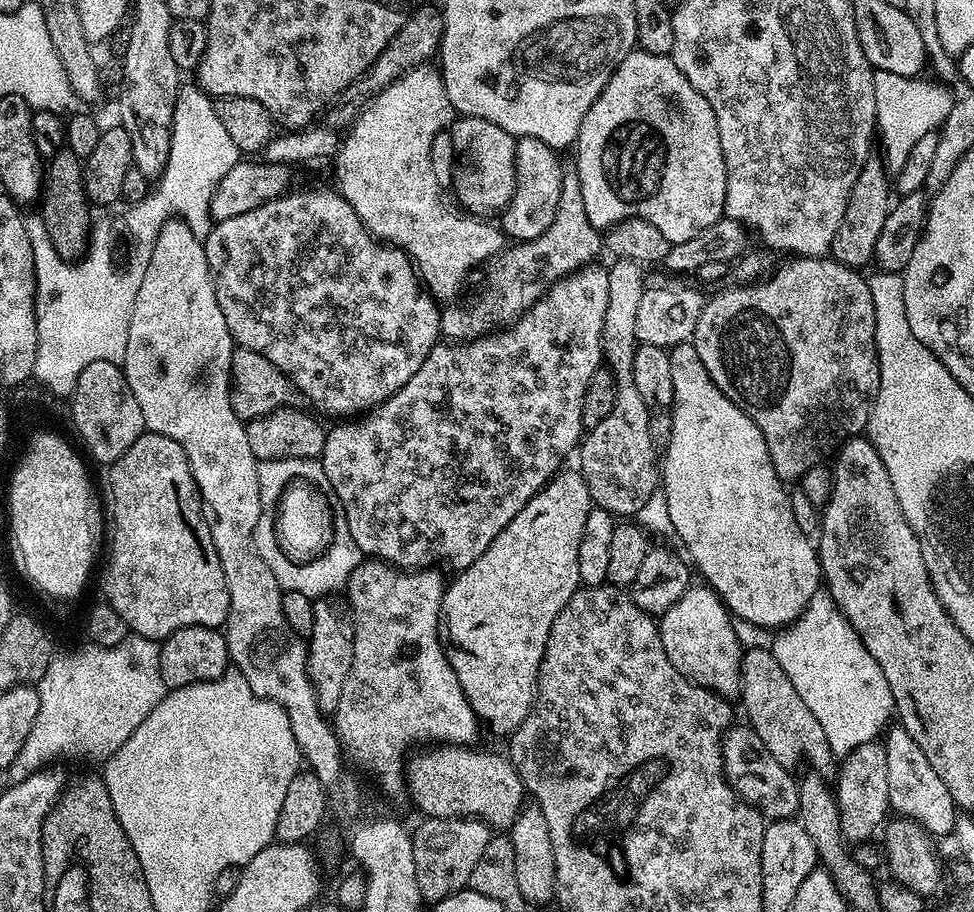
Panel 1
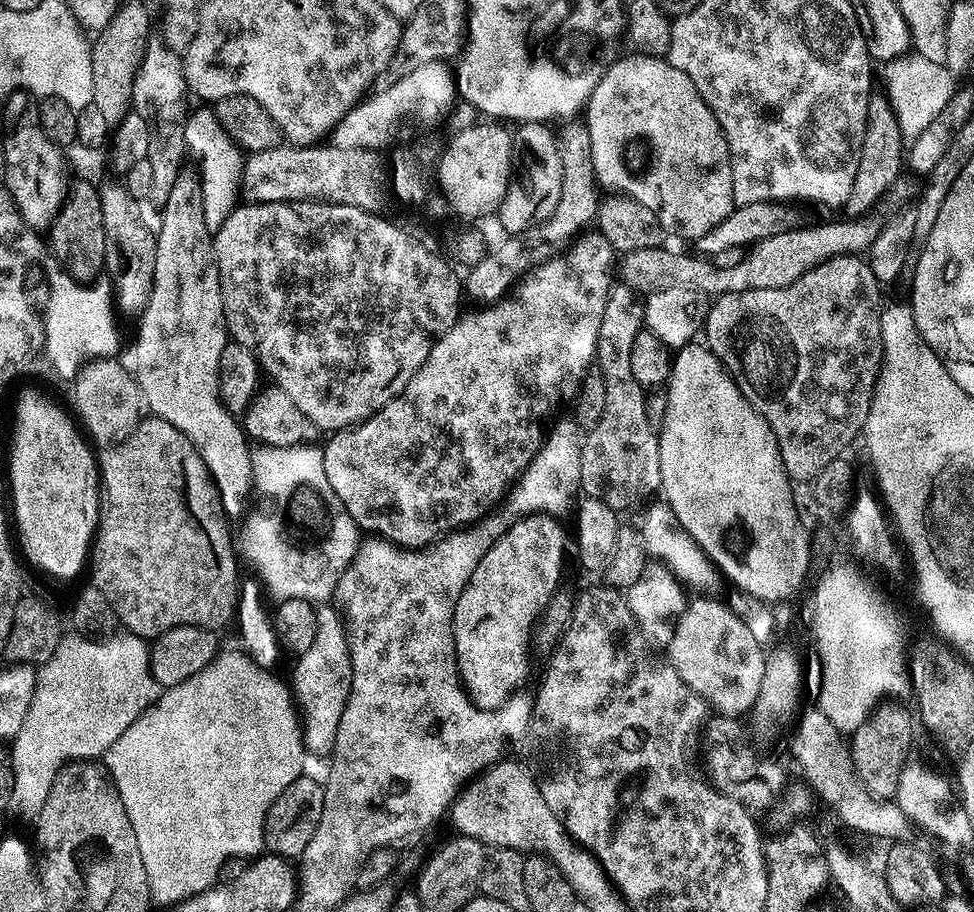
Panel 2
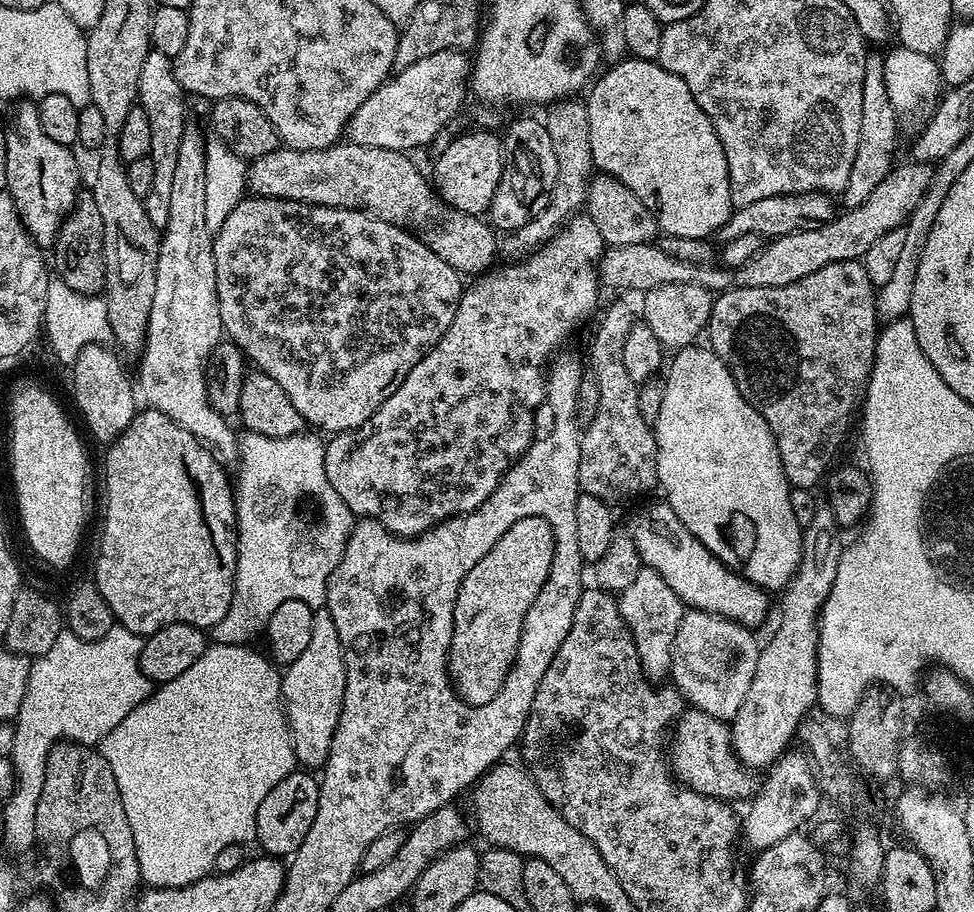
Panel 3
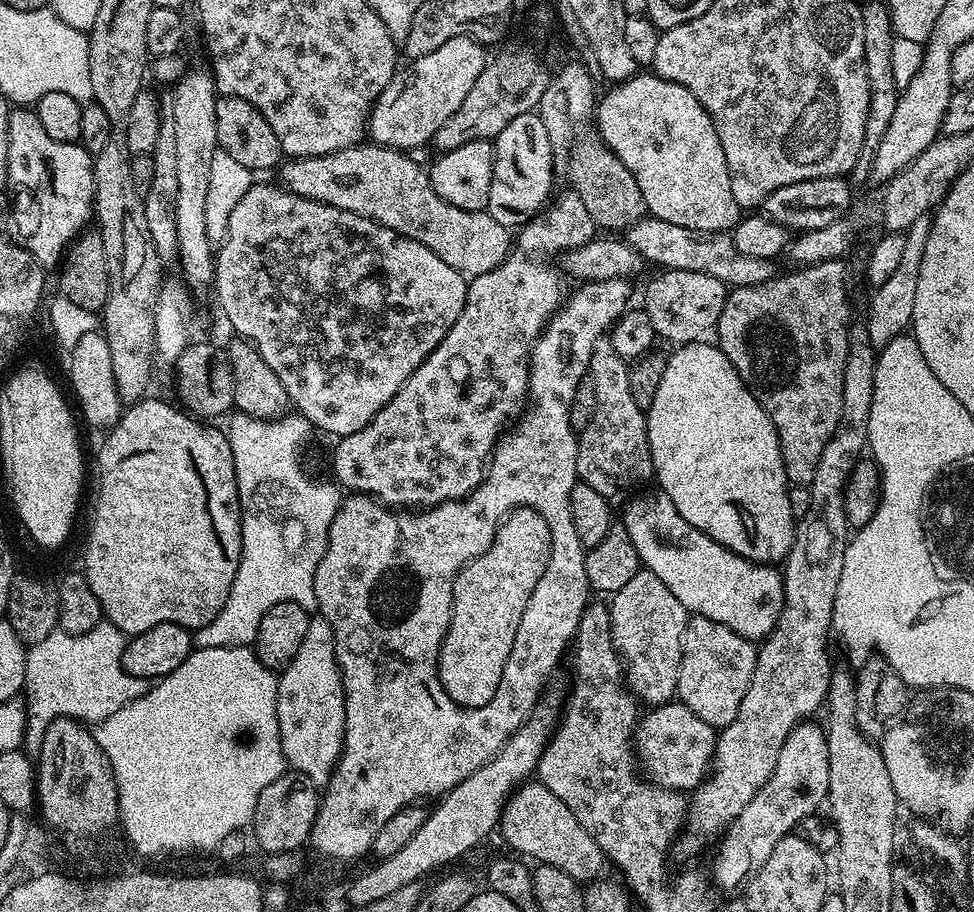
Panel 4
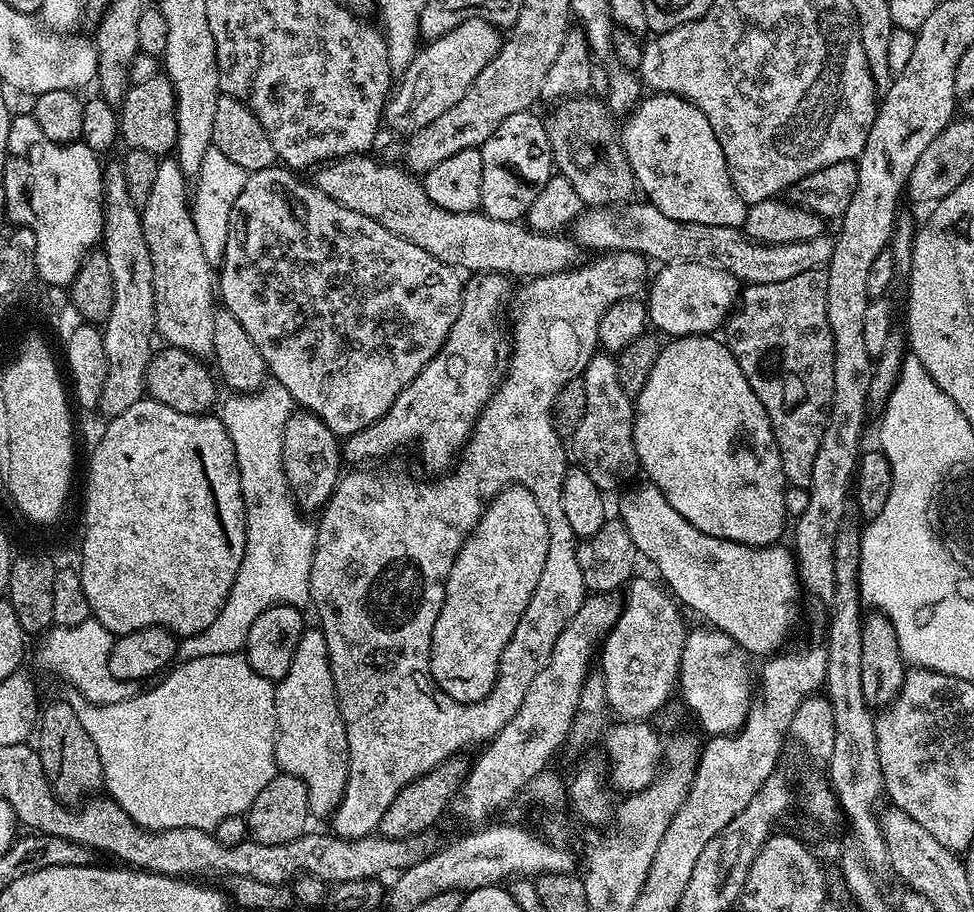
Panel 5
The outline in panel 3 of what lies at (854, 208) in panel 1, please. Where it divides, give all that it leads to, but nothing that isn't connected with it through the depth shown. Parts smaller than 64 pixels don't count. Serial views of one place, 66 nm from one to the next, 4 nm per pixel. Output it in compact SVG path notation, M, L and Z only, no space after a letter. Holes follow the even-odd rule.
M865 55L864 77L862 78L862 119L858 138L858 154L847 178L847 186L840 193L840 202L845 209L861 205L870 196L871 191L885 178L893 166L892 154L896 144L895 136L898 130L898 110L890 102L886 91L886 70L884 56Z

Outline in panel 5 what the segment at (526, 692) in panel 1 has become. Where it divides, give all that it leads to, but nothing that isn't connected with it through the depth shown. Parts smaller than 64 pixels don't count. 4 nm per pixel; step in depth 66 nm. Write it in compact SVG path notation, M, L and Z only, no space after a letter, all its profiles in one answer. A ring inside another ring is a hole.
M523 484L503 488L489 502L472 535L461 546L444 584L442 610L434 624L430 646L430 670L434 682L450 694L450 698L473 704L491 694L500 669L502 650L506 650L526 606L530 606L534 590L538 590L538 578L542 578L542 566L546 566L549 550L550 534L546 518L542 518L542 510L538 507L538 498L534 498Z

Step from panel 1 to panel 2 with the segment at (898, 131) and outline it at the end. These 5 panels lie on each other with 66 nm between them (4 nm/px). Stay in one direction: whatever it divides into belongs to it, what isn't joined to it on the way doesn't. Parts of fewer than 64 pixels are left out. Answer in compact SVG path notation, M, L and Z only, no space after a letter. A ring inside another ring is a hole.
M913 55L885 68L888 69L884 72L882 88L893 108L893 114L900 127L900 135L905 141L914 141L922 130L946 109L952 96L958 91L958 84L952 81L955 80L953 73L937 61L928 60L925 56Z

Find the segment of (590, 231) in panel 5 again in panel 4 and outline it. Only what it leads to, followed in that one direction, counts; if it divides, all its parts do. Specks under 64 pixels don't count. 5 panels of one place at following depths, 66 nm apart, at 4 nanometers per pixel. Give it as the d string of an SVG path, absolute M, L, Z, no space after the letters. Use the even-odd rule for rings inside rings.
M648 214L626 229L626 239L646 262L657 264L657 269L694 270L698 274L710 274L725 286L745 288L773 279L771 259L747 257L732 244L728 232L690 230L686 226L674 226L674 222L662 222L662 218Z

